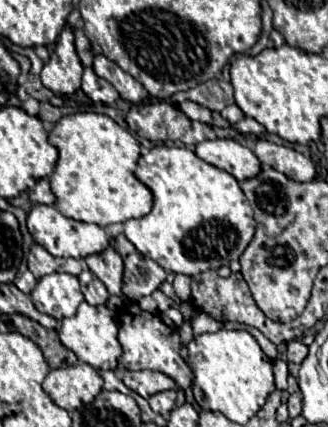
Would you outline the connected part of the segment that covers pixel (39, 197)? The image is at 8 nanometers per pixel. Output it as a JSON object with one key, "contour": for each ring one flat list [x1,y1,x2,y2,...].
{"contour":[[47,178,37,180,37,184,29,192,29,196,31,196,31,202,35,202,35,204,53,204,55,202,55,194,51,192]]}

